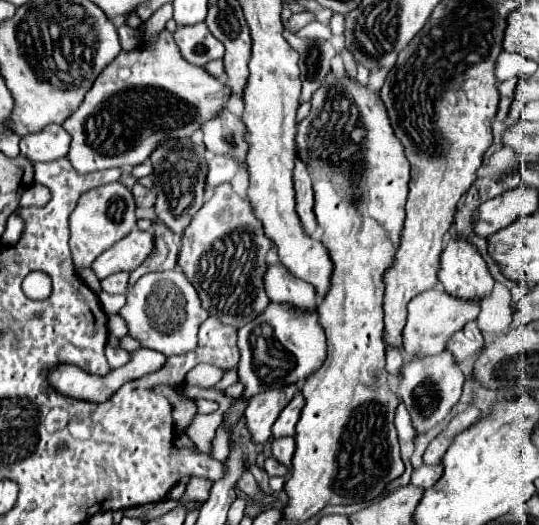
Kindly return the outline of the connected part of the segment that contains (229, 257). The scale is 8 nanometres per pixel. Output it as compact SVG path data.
M221 184L185 228L177 266L197 288L201 304L209 316L217 316L225 326L241 328L259 316L269 304L263 288L263 274L267 270L265 256L271 248L273 242L263 234L261 222L253 216L251 204L235 194L229 184Z

